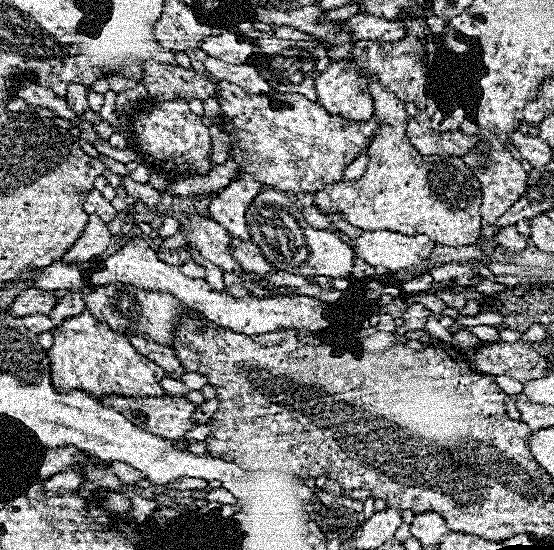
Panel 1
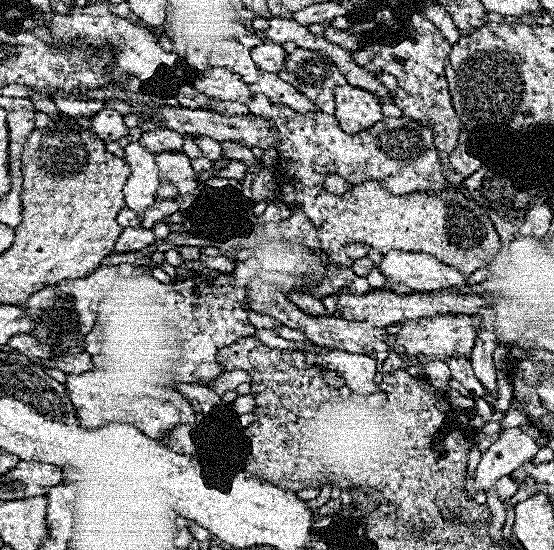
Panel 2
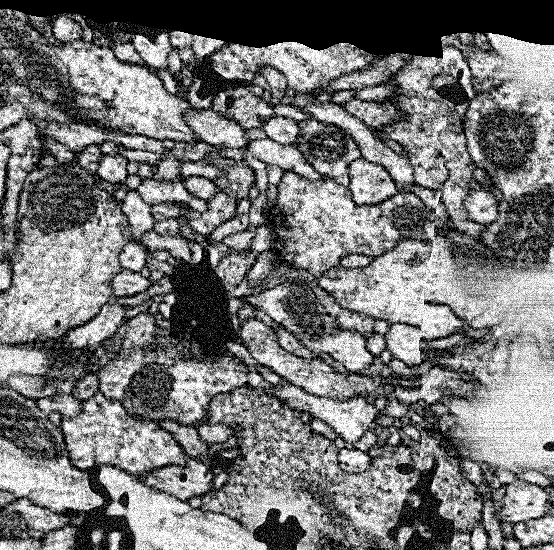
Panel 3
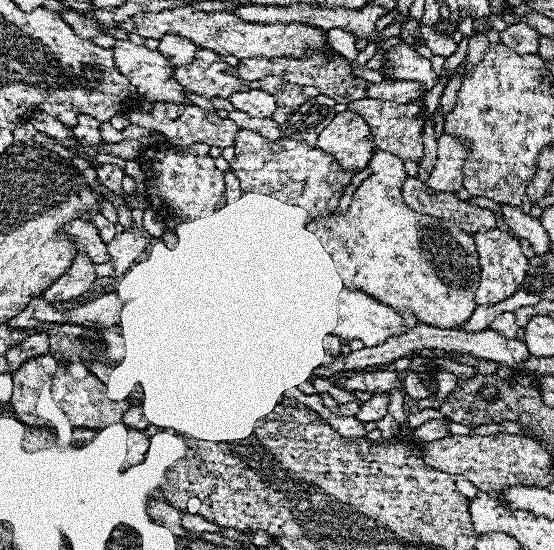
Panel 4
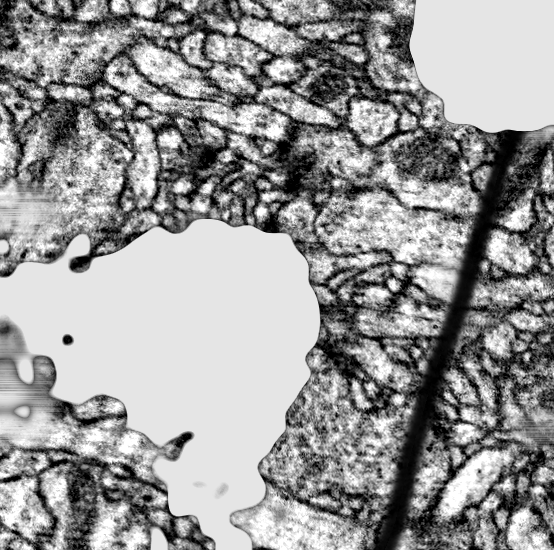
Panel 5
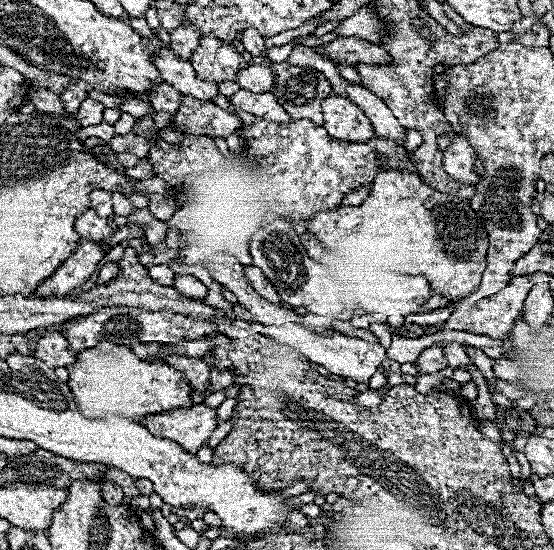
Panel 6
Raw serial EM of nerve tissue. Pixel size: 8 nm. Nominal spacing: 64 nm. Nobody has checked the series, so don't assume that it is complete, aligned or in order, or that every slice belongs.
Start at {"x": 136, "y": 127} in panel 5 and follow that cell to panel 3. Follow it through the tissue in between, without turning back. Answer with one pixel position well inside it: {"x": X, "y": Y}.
{"x": 139, "y": 214}

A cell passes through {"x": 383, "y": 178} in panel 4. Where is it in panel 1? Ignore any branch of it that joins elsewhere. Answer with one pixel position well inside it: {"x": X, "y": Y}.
{"x": 440, "y": 197}

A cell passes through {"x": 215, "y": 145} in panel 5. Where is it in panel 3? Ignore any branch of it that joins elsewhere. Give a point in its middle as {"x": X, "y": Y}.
{"x": 202, "y": 189}

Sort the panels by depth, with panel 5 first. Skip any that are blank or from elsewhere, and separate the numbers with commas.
5, 2, 3, 6, 1, 4

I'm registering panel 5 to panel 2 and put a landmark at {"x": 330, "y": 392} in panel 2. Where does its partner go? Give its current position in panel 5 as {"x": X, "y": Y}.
{"x": 336, "y": 382}

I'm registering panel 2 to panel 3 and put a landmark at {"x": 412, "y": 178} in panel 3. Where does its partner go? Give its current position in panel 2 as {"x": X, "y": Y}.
{"x": 397, "y": 103}

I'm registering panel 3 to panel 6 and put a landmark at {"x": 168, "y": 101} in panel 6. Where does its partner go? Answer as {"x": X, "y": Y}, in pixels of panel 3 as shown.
{"x": 188, "y": 149}

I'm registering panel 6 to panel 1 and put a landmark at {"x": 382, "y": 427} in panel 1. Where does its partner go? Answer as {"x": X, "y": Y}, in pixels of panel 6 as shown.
{"x": 392, "y": 461}

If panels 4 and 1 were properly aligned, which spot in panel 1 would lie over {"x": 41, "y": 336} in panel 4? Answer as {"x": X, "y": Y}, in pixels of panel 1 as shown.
{"x": 76, "y": 294}

